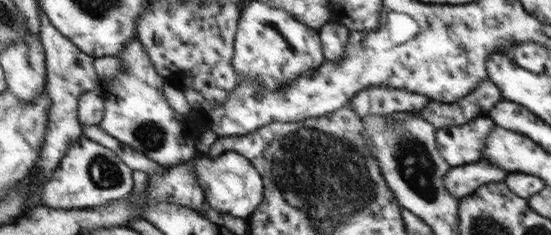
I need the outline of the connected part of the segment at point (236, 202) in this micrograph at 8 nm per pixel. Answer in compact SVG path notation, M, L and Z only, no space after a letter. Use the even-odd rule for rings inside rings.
M237 152L222 153L212 158L204 154L197 162L197 173L200 184L206 191L207 200L214 210L224 212L230 216L247 219L258 208L264 198L263 180L252 163Z

